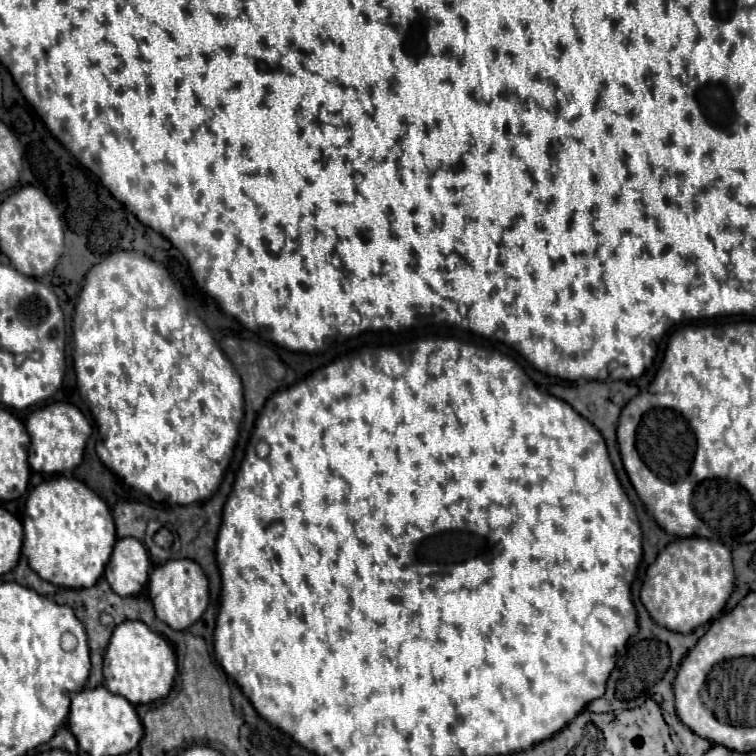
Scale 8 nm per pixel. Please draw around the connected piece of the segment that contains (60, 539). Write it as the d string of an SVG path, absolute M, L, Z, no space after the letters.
M53 478L41 482L27 498L25 506L25 538L23 538L23 554L29 560L29 566L39 574L41 580L51 582L55 586L65 586L65 588L91 588L95 582L103 576L103 570L111 558L113 546L117 542L115 536L115 522L113 516L107 508L107 504L93 492L89 490L83 482L75 478Z

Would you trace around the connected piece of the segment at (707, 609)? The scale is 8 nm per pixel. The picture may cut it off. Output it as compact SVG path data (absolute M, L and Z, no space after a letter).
M679 538L659 552L657 560L649 566L641 588L641 602L659 626L689 634L723 610L733 584L735 574L727 546L707 538Z

